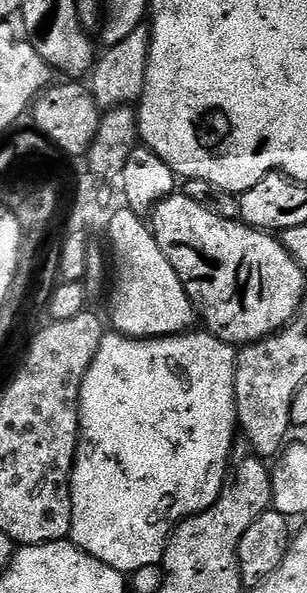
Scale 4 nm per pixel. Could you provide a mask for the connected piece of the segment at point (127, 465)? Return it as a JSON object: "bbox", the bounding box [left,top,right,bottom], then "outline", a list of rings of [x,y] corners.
{"bbox":[71,332,238,576],"outline":[[[115,332],[105,333],[102,344],[98,348],[98,352],[94,356],[94,360],[90,364],[90,368],[86,372],[86,376],[82,380],[82,392],[80,393],[80,443],[76,445],[76,460],[72,463],[72,532],[71,541],[80,550],[85,550],[90,556],[94,556],[102,564],[106,564],[110,568],[114,568],[119,574],[125,576],[132,575],[138,568],[150,568],[151,566],[160,566],[164,560],[164,553],[168,547],[168,538],[175,530],[179,522],[183,522],[192,514],[202,512],[206,508],[210,508],[218,500],[218,496],[224,490],[224,484],[230,477],[230,463],[233,461],[232,445],[236,442],[236,434],[238,438],[238,423],[236,421],[236,389],[234,388],[234,380],[236,379],[236,351],[237,347],[231,346],[229,342],[223,342],[222,339],[214,337],[207,332],[185,332],[183,334],[173,334],[170,338],[127,338],[125,334]]]}

